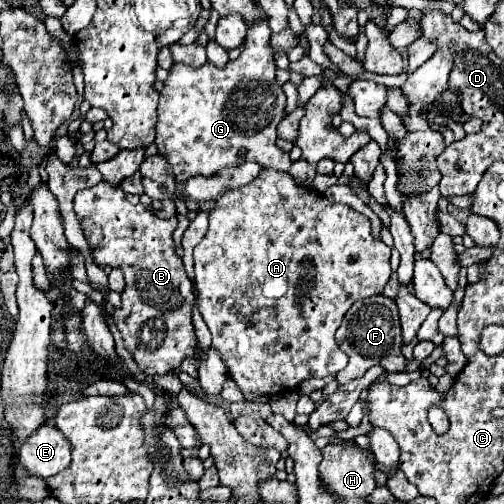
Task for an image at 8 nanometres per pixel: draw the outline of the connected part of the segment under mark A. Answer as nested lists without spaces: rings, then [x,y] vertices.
[[[264,169],[264,173],[256,181],[252,181],[252,185],[232,189],[216,201],[216,207],[210,211],[208,233],[194,247],[194,273],[196,273],[196,293],[198,293],[196,305],[212,333],[212,347],[222,355],[228,375],[236,381],[238,389],[244,393],[244,399],[256,401],[260,397],[270,397],[270,395],[278,395],[284,391],[292,391],[310,377],[326,377],[326,375],[334,375],[340,369],[344,369],[348,363],[348,355],[340,351],[334,339],[334,333],[340,327],[344,313],[350,309],[354,301],[382,293],[392,271],[390,271],[390,247],[382,239],[376,239],[372,235],[372,225],[368,217],[352,211],[348,205],[326,199],[322,193],[314,189],[296,185],[290,173],[276,173],[272,169]]]

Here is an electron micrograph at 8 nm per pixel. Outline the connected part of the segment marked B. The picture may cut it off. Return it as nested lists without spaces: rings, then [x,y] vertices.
[[[100,181],[94,187],[82,189],[74,197],[74,211],[78,221],[90,219],[102,227],[102,241],[98,247],[92,249],[94,261],[98,267],[118,267],[124,273],[124,291],[120,293],[122,305],[114,307],[112,313],[106,311],[104,307],[104,319],[112,319],[114,325],[118,327],[124,347],[132,353],[136,365],[146,373],[146,375],[164,375],[170,371],[176,371],[184,359],[196,355],[196,329],[192,325],[192,307],[194,307],[194,285],[192,279],[186,275],[182,257],[176,253],[176,243],[174,243],[174,229],[176,229],[176,217],[162,219],[158,217],[150,207],[138,203],[132,205],[126,201],[124,191],[120,187],[110,185],[108,181]]]

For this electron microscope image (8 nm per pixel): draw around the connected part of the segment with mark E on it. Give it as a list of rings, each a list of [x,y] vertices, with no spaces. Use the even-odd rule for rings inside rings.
[[[42,425],[24,441],[18,459],[30,475],[48,479],[70,465],[72,445],[60,429]]]

